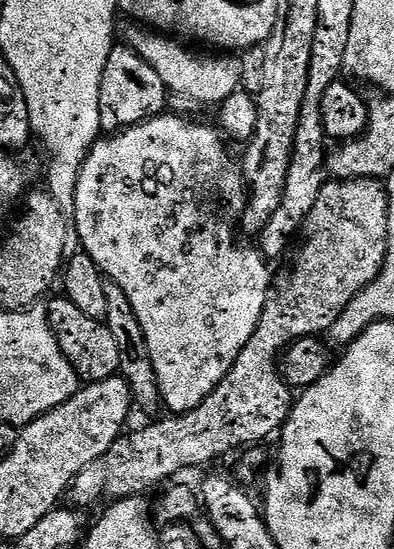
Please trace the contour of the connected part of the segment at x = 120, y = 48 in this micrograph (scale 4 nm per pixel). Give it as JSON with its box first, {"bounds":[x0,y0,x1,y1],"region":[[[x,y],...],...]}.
{"bounds":[101,44,167,131],"region":[[[114,44],[111,55],[107,55],[107,67],[103,67],[101,84],[101,127],[105,131],[120,131],[140,121],[149,121],[166,112],[167,90],[159,71],[143,59],[132,44]]]}

